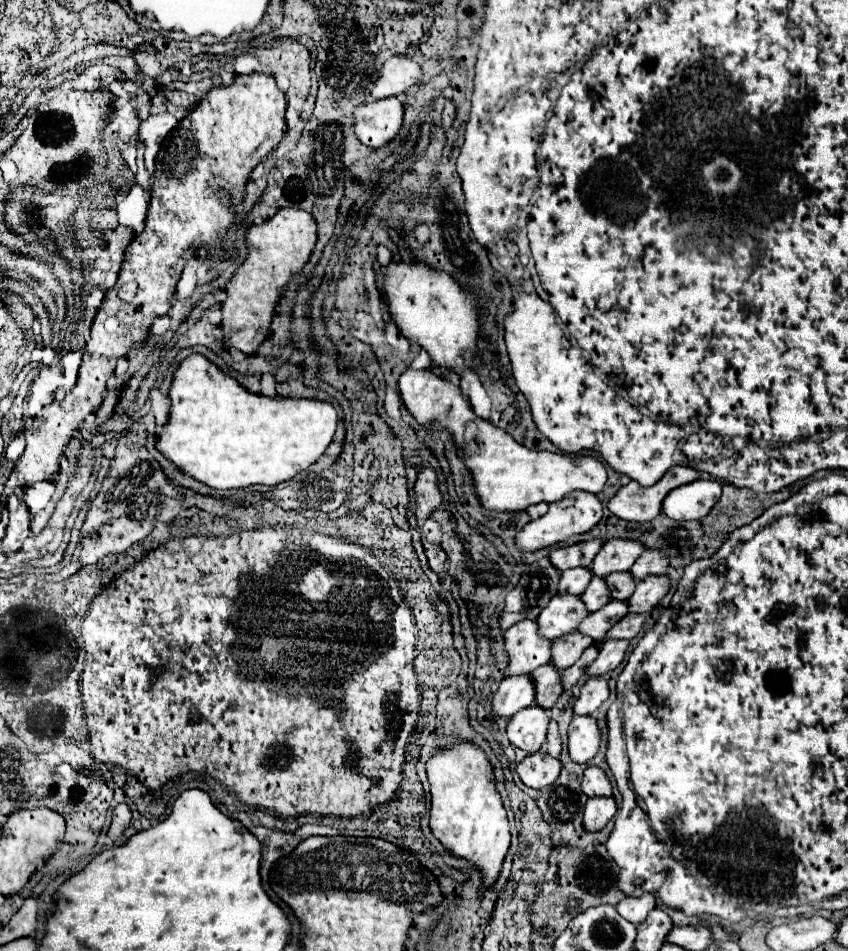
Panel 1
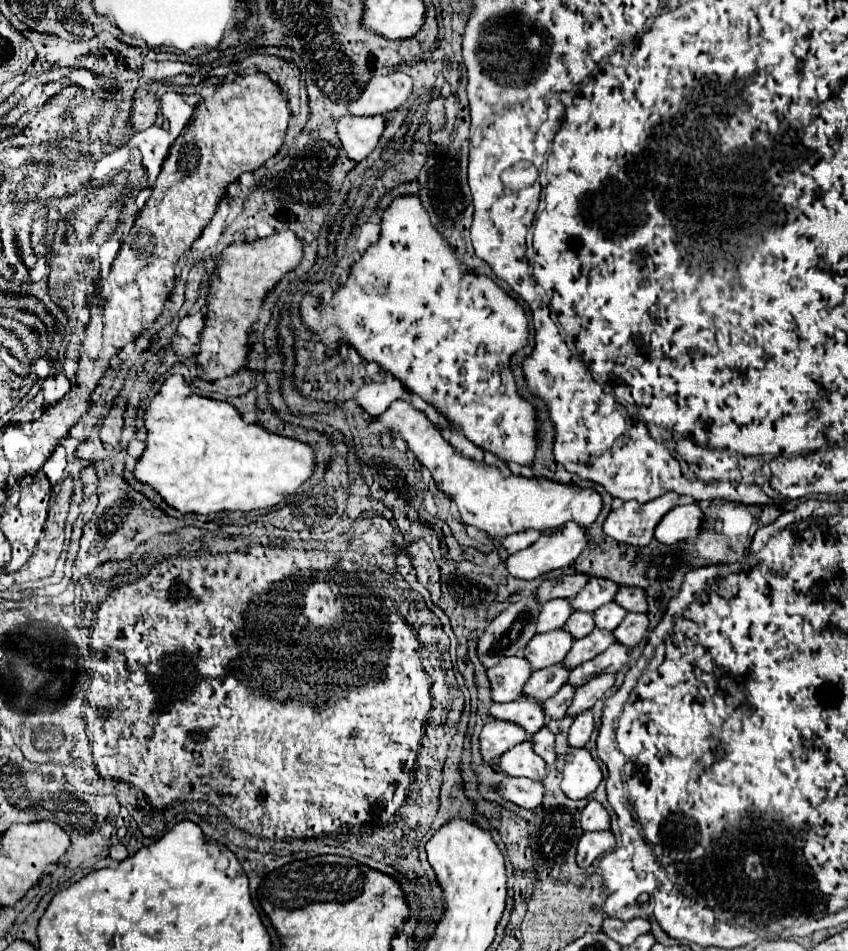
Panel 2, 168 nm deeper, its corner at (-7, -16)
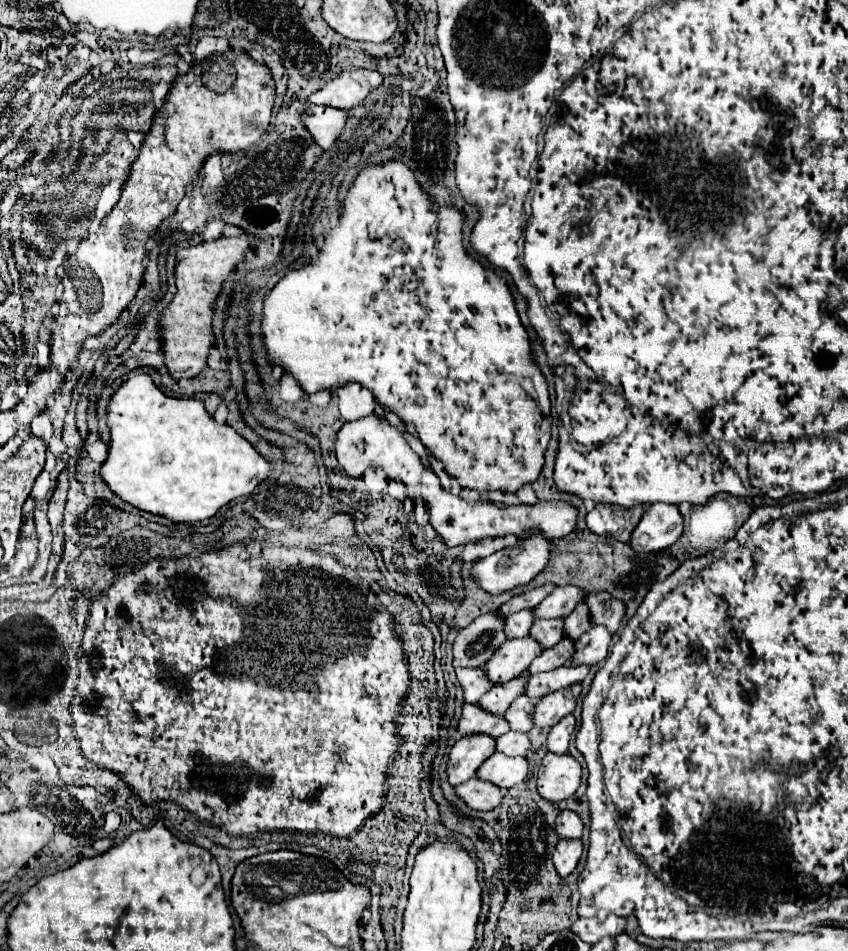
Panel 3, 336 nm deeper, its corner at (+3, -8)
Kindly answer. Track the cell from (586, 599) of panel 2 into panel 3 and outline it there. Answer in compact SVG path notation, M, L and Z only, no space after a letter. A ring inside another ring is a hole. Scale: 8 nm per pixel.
M558 586L532 612L536 612L536 618L562 618L568 616L576 604L584 602L584 598L584 592L576 586Z

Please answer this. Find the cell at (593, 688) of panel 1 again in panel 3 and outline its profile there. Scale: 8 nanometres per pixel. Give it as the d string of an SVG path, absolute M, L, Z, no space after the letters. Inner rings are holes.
M568 714L556 726L552 726L552 730L548 734L548 740L546 740L548 752L552 752L552 754L566 754L572 732L574 732L574 716Z

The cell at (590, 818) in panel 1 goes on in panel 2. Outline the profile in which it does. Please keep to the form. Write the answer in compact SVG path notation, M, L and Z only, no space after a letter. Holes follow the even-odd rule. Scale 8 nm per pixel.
M612 830L606 832L584 832L578 842L578 864L582 868L588 868L598 856L612 850L616 846L616 836Z

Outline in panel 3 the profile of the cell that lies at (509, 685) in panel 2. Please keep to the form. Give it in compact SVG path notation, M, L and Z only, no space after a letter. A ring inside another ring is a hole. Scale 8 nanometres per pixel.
M456 668L456 678L464 690L464 704L474 704L492 688L484 668Z

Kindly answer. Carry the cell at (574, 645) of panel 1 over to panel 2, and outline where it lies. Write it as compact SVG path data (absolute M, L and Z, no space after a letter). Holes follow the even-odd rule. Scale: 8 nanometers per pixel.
M562 664L542 668L530 676L524 686L524 694L534 696L536 700L548 700L566 684L566 676L570 676L570 668Z

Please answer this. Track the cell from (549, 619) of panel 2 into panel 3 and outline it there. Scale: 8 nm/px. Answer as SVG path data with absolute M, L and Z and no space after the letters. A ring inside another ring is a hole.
M520 610L520 612L512 614L512 616L506 616L504 634L508 638L524 638L524 636L528 636L532 622L534 622L532 610Z

